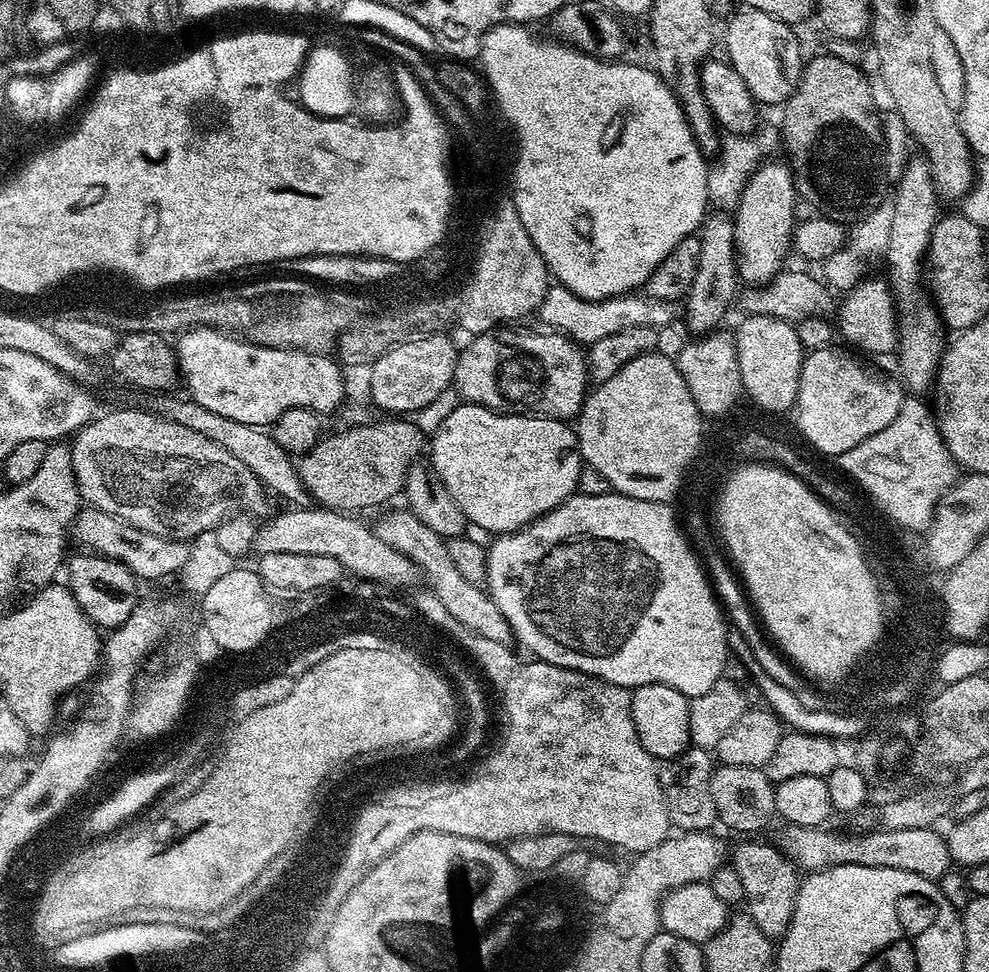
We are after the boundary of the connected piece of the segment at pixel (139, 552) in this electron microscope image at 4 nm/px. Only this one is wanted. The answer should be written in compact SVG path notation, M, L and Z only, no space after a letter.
M91 506L81 507L76 522L70 529L71 535L81 544L81 549L89 553L117 560L133 573L137 581L164 580L167 576L180 574L190 555L191 546L186 540L167 540L158 538L158 534L146 534L114 514L106 514Z

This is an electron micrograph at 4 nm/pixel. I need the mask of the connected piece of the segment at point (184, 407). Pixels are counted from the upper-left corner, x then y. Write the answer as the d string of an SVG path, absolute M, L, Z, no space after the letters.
M170 392L147 393L143 397L145 398L144 404L142 403L143 409L163 418L164 421L186 426L186 430L194 430L202 434L202 438L210 438L210 442L218 442L222 450L230 450L230 454L234 454L238 462L243 462L246 470L254 473L271 495L273 492L274 495L289 500L287 502L289 505L298 508L313 507L313 498L303 484L299 467L294 463L293 457L282 446L278 446L271 431L246 422L234 422L233 419L223 418L220 414L214 414L204 406L199 406L191 398L172 395L174 394Z

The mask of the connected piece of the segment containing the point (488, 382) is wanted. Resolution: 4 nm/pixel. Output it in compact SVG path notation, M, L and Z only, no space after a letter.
M495 326L488 332L473 335L465 348L459 349L451 387L465 404L477 404L505 414L545 416L551 420L571 421L579 417L580 408L590 391L586 352L575 340L555 330L531 332L520 326Z

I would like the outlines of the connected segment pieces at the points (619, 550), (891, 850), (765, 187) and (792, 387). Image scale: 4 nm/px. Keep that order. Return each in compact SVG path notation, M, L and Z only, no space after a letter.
M609 491L597 496L573 494L563 500L557 508L552 508L545 516L520 528L517 532L506 532L495 537L492 545L488 544L486 592L502 618L509 624L515 643L518 642L538 660L547 664L569 668L575 672L585 672L587 676L597 676L611 684L617 684L629 690L640 688L644 684L665 684L678 690L689 698L706 694L723 677L723 663L729 654L726 644L726 616L718 603L718 597L694 551L689 538L676 525L676 516L672 513L671 503L659 504L646 502L638 498L621 496L619 492Z
M784 824L777 830L774 843L786 859L808 874L843 864L878 866L890 870L906 870L910 874L938 882L953 867L947 839L941 833L939 836L935 827L914 830L890 830L879 826L873 828L873 832L864 832L859 836L856 832L827 832L829 829L824 826L807 828Z
M764 162L756 169L756 172L749 178L745 185L745 190L740 196L734 209L734 219L732 225L734 226L734 242L736 243L736 275L745 285L763 285L768 283L772 277L778 275L785 267L784 259L790 256L790 249L792 246L792 233L798 223L798 215L796 216L796 204L798 205L798 193L796 191L796 177L793 169L787 163L770 164L774 162Z
M745 315L740 329L735 329L738 350L738 370L742 374L744 392L760 408L768 412L791 413L796 406L800 371L806 349L798 342L798 334L791 323L776 317Z

